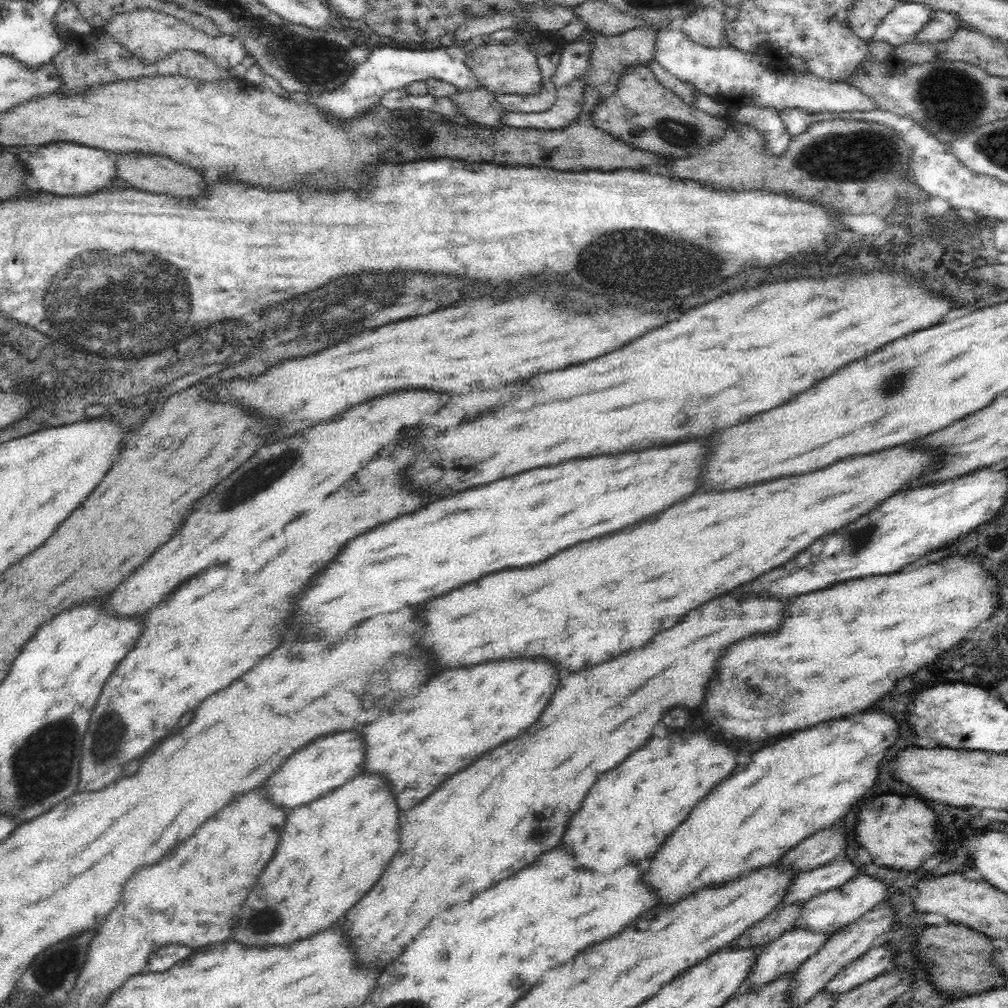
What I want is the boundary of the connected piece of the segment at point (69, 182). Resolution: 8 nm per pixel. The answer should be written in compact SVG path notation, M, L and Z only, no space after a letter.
M69 142L41 146L34 154L29 153L25 156L25 164L30 175L38 183L38 188L62 197L91 195L112 188L113 180L118 174L113 154Z

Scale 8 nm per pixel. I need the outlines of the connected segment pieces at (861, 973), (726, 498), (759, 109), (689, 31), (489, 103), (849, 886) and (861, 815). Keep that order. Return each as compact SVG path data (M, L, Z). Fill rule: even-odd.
M873 945L862 956L856 958L848 966L844 966L834 978L826 982L822 992L841 995L862 983L882 975L892 963L894 951L890 947Z
M906 444L870 456L846 458L804 476L780 478L734 492L688 496L668 510L654 514L654 518L644 518L620 532L590 542L580 542L554 554L546 562L490 574L426 602L418 614L418 620L424 624L422 630L426 632L424 646L426 642L432 644L432 662L442 670L492 660L546 658L564 672L578 672L614 660L620 652L644 648L656 632L670 630L690 610L758 578L766 570L782 566L782 562L802 552L816 538L846 526L846 522L854 522L854 518L860 518L866 510L904 488L904 484L912 482L926 470L932 470L934 460L936 457L928 456L926 450L910 450L910 444Z
M745 106L743 109L731 107L730 114L748 124L763 134L768 144L770 155L782 155L782 150L788 147L791 136L782 122L779 111L771 106Z
M716 7L698 9L696 13L677 25L694 42L713 49L729 46L725 26L723 9Z
M482 87L475 91L458 91L450 99L459 106L466 123L478 122L493 129L500 127L498 120L506 110L498 103L496 94L488 89Z
M858 873L842 886L823 892L802 904L802 910L794 920L794 927L814 933L826 933L830 938L845 929L851 922L857 921L858 918L875 909L882 898L886 898L884 894L886 894L886 885L880 879Z
M884 794L862 804L856 818L858 822L852 827L852 836L858 847L868 851L874 864L900 871L916 871L928 858L946 855L949 838L936 828L936 816L922 800Z

